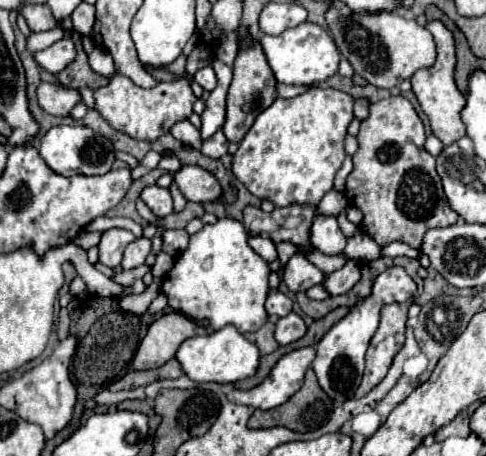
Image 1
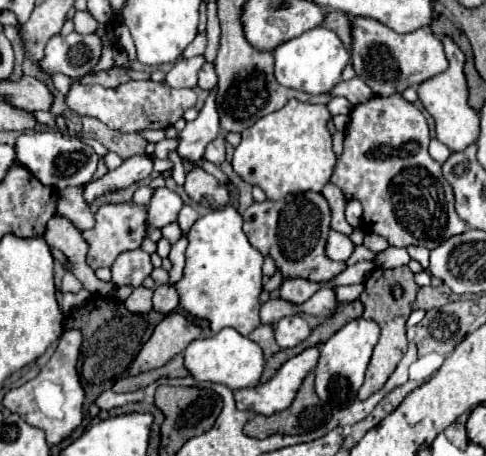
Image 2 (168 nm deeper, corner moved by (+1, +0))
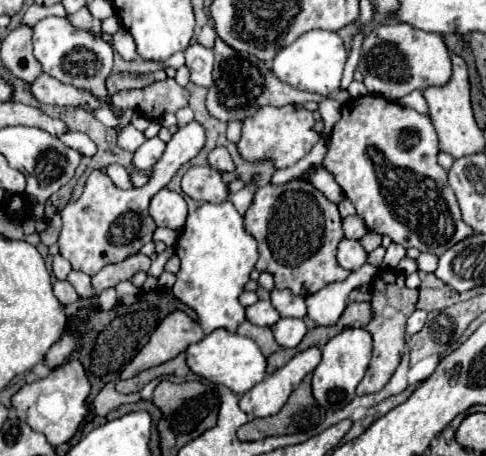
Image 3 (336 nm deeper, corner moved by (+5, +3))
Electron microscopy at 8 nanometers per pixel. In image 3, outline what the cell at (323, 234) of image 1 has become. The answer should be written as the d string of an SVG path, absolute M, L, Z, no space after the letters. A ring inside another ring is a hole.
M343 238L337 244L337 262L347 268L347 270L357 270L359 266L363 266L367 260L367 252L361 248L361 244L357 240L349 240Z

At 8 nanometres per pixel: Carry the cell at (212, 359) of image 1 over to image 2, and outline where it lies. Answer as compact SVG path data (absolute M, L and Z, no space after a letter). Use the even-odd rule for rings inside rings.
M221 329L217 335L207 337L207 339L195 339L183 353L185 357L185 367L197 381L211 381L211 383L221 383L227 385L229 389L247 389L255 387L261 379L265 359L263 351L257 343L251 339L239 335L235 329Z

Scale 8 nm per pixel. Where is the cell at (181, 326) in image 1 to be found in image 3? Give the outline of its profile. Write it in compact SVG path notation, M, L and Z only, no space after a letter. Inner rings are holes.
M171 312L165 320L159 322L149 342L139 350L139 354L123 368L121 378L133 378L147 368L175 358L177 354L185 352L189 344L199 342L203 338L201 332L201 326L193 322L185 312Z

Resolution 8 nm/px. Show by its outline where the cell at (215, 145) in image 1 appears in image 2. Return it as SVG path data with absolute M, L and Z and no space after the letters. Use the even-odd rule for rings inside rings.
M219 135L215 141L211 141L207 145L205 159L211 161L211 163L215 163L215 165L221 165L225 161L225 139L223 139L223 135Z

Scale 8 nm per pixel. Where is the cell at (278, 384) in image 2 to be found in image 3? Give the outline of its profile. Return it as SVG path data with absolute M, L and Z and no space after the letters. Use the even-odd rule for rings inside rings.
M307 348L293 356L283 368L275 370L271 376L267 376L263 382L259 382L255 388L245 392L239 398L241 410L249 418L263 418L277 414L291 392L299 386L299 382L305 378L305 374L313 372L313 368L321 362L319 348Z

